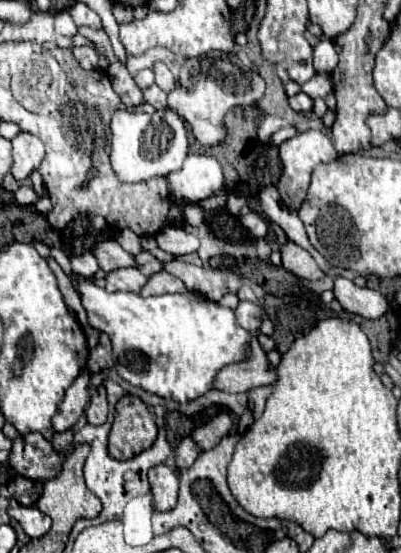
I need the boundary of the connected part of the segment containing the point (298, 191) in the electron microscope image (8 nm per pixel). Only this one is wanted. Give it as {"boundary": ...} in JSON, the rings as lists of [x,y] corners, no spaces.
{"boundary":[[[308,130],[308,132],[302,132],[302,134],[296,134],[294,138],[286,140],[284,144],[280,144],[280,162],[282,162],[282,176],[276,184],[278,188],[278,194],[284,202],[284,206],[288,206],[290,210],[298,212],[302,202],[306,200],[306,194],[308,194],[308,186],[310,186],[310,174],[314,170],[314,166],[318,162],[332,162],[338,158],[338,152],[332,144],[332,140],[318,132],[318,130]]]}

